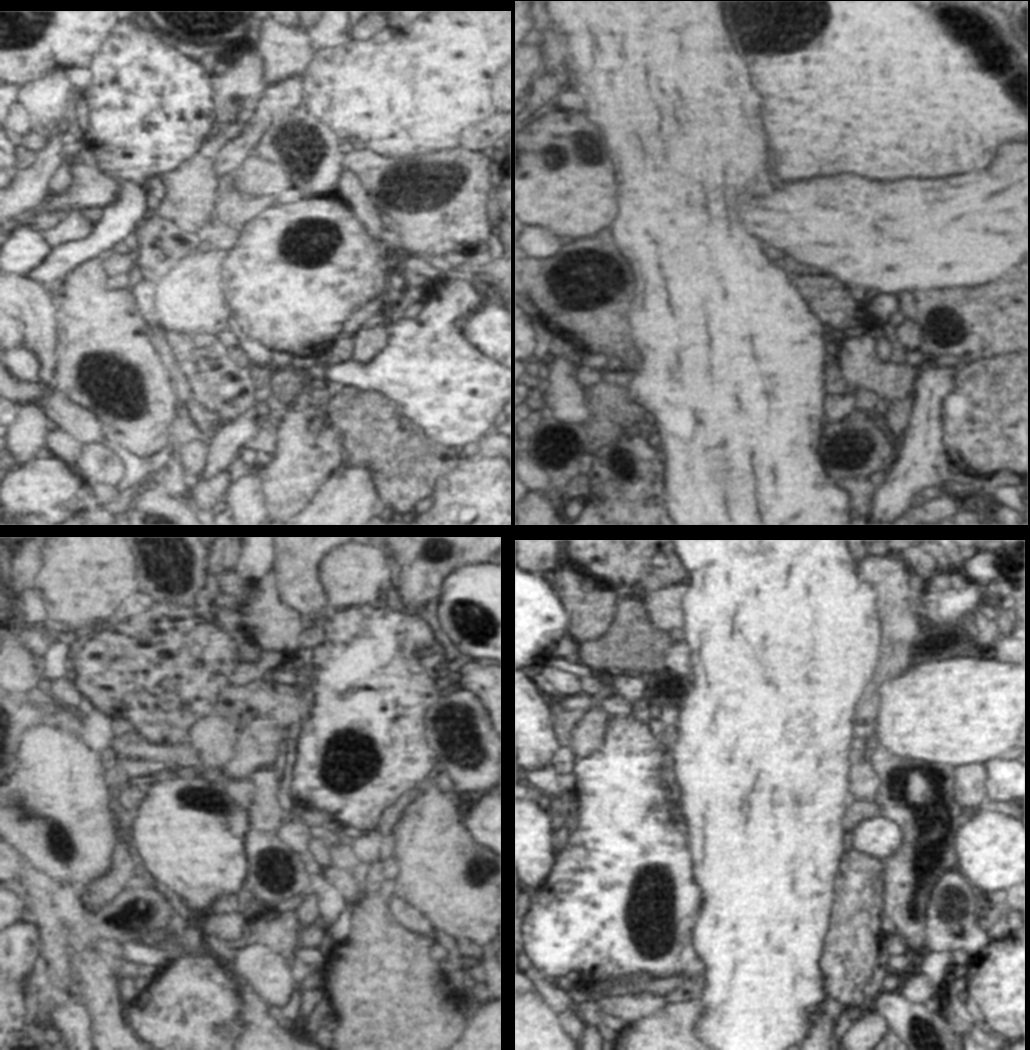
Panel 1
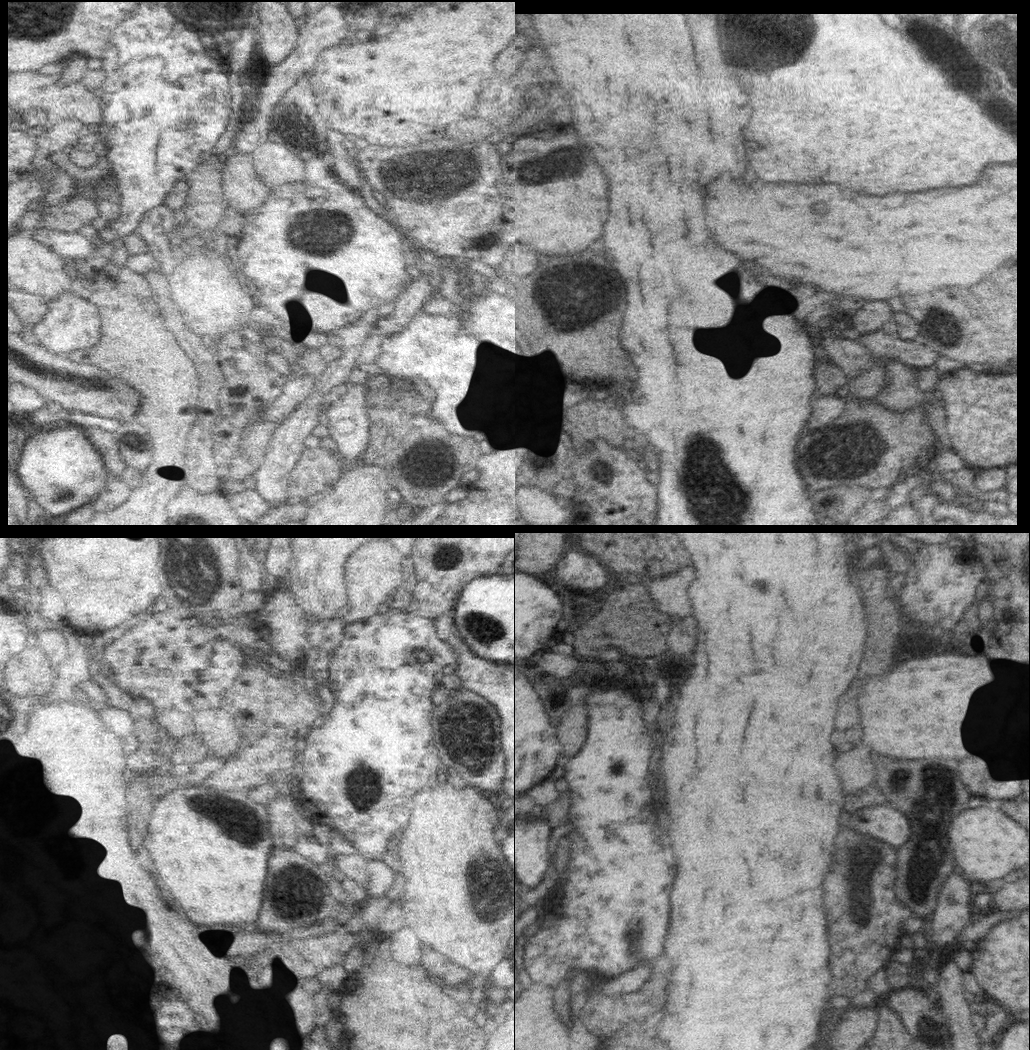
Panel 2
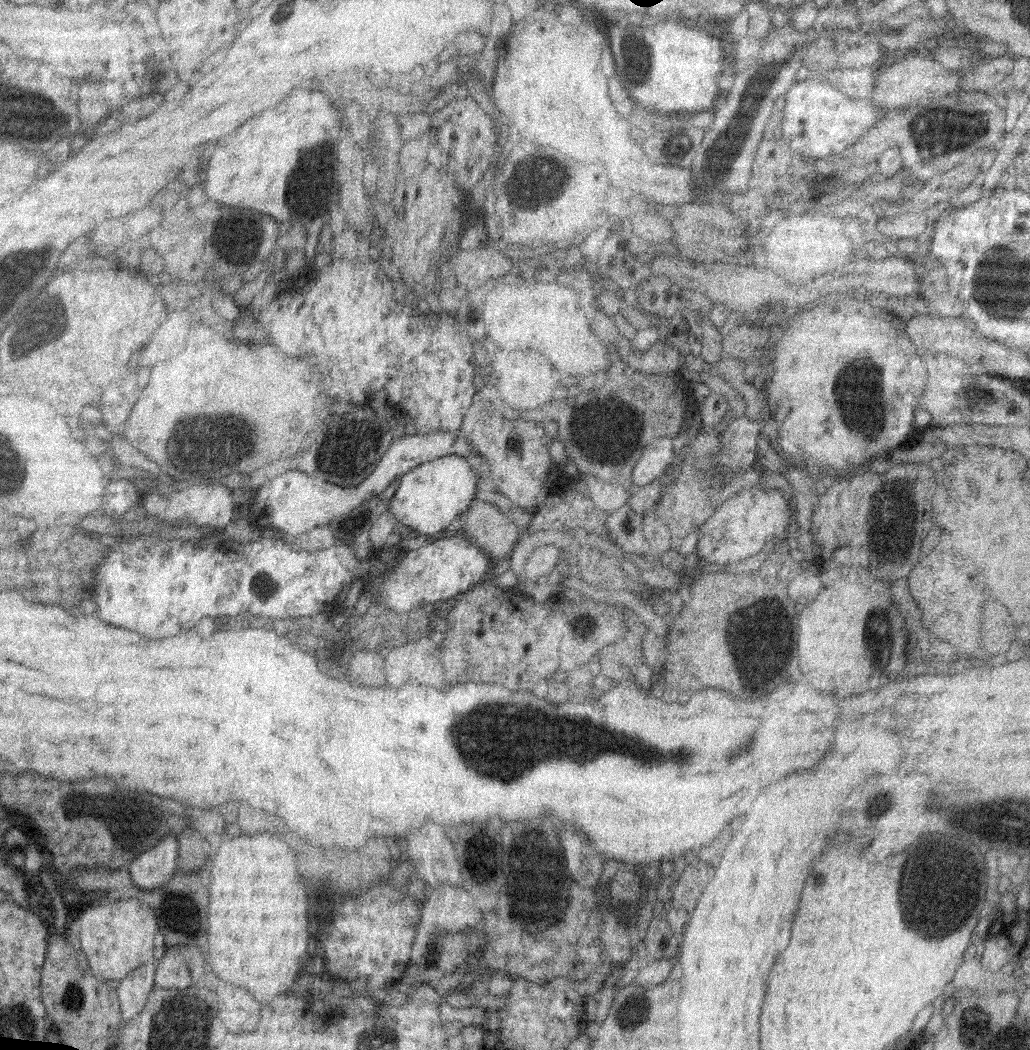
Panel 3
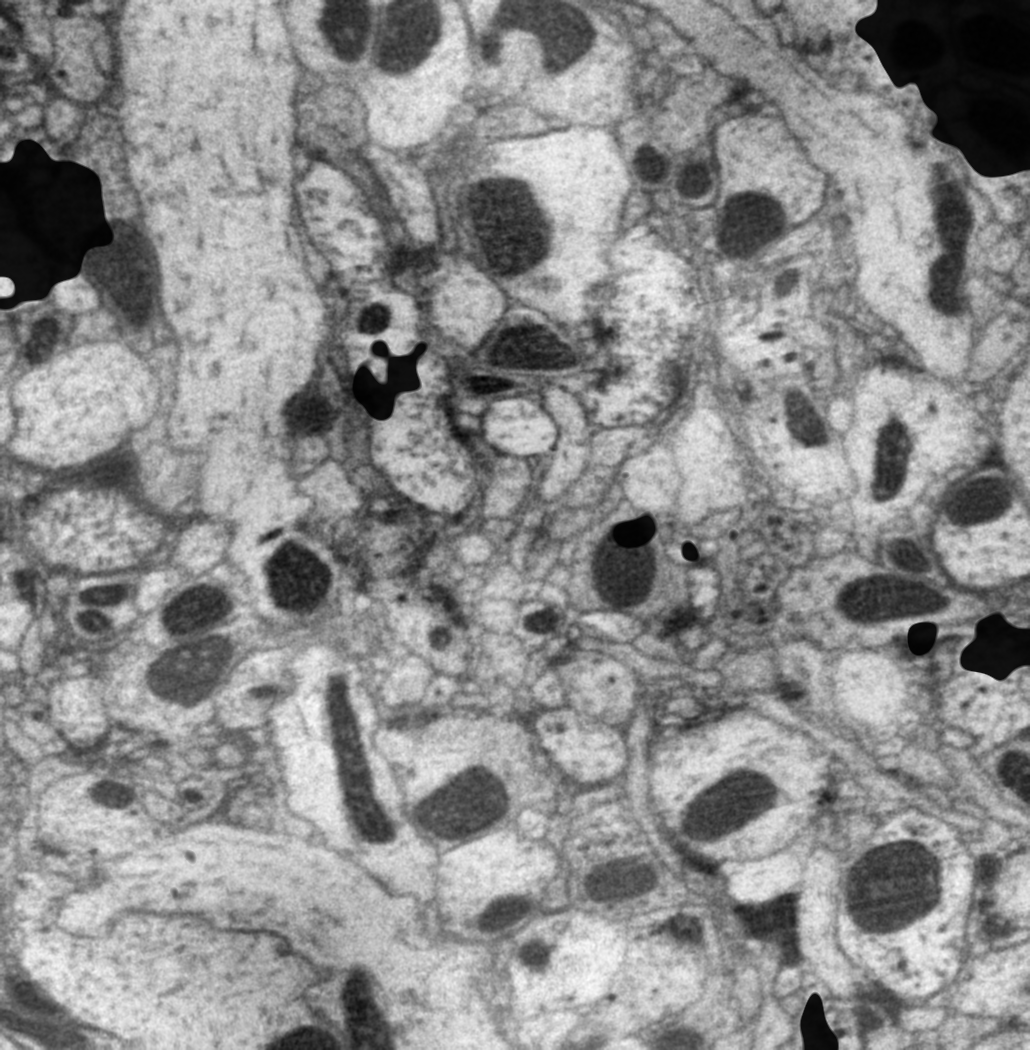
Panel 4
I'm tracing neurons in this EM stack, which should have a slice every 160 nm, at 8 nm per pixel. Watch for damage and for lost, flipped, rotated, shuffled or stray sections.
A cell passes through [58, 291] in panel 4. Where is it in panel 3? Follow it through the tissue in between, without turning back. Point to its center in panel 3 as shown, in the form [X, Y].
[151, 871]

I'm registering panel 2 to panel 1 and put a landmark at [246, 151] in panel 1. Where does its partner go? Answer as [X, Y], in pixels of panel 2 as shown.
[252, 147]

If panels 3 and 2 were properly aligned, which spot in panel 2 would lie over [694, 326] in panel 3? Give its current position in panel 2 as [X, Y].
[309, 396]

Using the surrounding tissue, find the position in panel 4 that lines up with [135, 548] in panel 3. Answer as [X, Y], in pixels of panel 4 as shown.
[372, 177]

